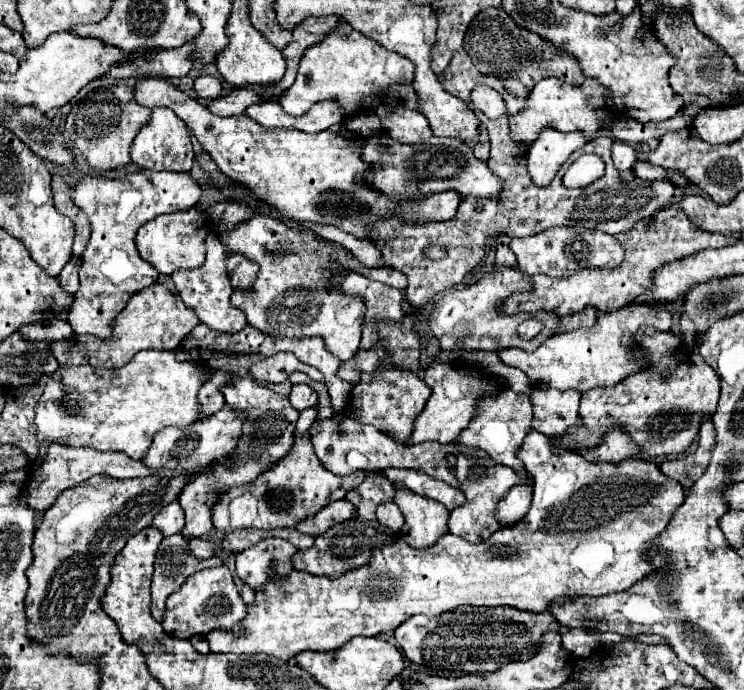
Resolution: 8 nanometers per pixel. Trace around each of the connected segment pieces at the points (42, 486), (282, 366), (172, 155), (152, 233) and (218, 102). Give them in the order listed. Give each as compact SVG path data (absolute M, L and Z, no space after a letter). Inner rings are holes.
M49 443L43 461L31 471L31 477L27 483L29 507L33 507L35 511L45 511L55 503L55 499L59 497L59 493L63 489L75 487L77 483L83 483L85 479L89 479L97 473L103 473L103 475L109 475L115 479L129 479L129 477L145 477L145 475L151 475L153 471L143 467L141 461L129 459L125 453L97 451L97 449L89 449L89 447L71 447L71 445L61 445L61 443Z
M285 351L265 357L263 361L253 363L249 367L249 373L253 375L253 379L257 379L261 383L283 383L295 371L307 373L313 381L323 381L323 375L319 371L315 371L315 367L301 363L293 353L285 353Z
M153 107L149 123L141 127L141 131L137 133L137 137L131 145L131 159L143 169L189 171L195 155L193 155L191 139L189 139L187 125L183 123L183 119L179 119L175 115L175 111L171 111L169 107Z
M197 207L181 213L169 213L145 223L135 237L141 259L149 261L159 273L171 275L175 269L193 269L205 261L207 221Z
M233 89L229 95L211 101L207 107L215 115L229 117L229 115L241 115L249 105L259 105L259 103L265 103L265 99L261 99L261 95L257 95L253 89Z

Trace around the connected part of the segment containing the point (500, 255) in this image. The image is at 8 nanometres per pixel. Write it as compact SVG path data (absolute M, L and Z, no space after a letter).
M499 235L497 239L497 257L495 265L505 265L505 267L515 267L515 255L509 249L509 237Z

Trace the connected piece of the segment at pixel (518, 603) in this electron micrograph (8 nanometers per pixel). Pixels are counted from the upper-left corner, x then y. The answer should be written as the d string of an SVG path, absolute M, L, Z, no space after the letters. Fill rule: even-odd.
M531 429L531 433L525 437L525 443L521 445L521 451L517 453L523 463L525 469L529 471L529 475L533 477L533 505L529 509L529 513L525 515L525 519L521 519L521 523L513 525L513 527L503 527L499 531L495 531L485 543L469 543L457 535L443 535L435 547L429 549L411 549L407 543L403 543L403 539L397 537L397 543L389 543L389 547L377 547L377 551L373 551L373 563L369 567L361 567L361 571L351 571L349 575L343 575L341 579L325 579L325 577L317 577L317 575L307 575L305 571L293 571L293 575L289 575L289 579L285 579L285 583L281 583L281 589L277 587L277 583L267 583L261 591L255 591L255 599L257 605L251 605L247 609L247 617L243 619L243 627L245 627L245 635L237 637L231 631L211 631L209 633L209 649L211 653L265 653L265 655L273 655L281 661L289 661L293 659L297 653L301 651L333 651L337 647L341 647L347 639L355 637L355 635L365 635L365 637L375 637L379 633L391 633L395 631L405 619L409 619L411 615L427 615L427 617L439 617L445 611L453 611L459 605L473 605L473 607L499 607L499 605L509 605L509 607L517 607L523 611L547 611L551 607L551 603L555 599L561 597L579 597L579 595L591 595L591 597L599 597L605 593L617 593L617 591L625 591L629 587L633 587L637 581L641 581L645 575L651 575L655 569L653 565L653 555L655 555L655 539L665 531L665 527L669 525L673 513L677 507L683 505L685 501L685 489L681 487L681 483L677 483L675 479L667 477L665 473L661 473L661 469L651 463L651 461L639 461L639 459L623 459L623 463L593 463L593 461L585 461L579 459L577 453L567 451L557 447L555 443L551 443L549 437L541 435L539 431Z

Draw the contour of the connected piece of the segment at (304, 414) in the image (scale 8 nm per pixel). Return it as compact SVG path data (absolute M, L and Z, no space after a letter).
M315 407L301 411L301 417L295 427L295 443L289 449L287 457L283 457L281 463L277 463L277 467L271 467L269 471L261 473L253 487L249 487L249 489L245 489L243 485L231 487L223 497L219 497L217 505L213 507L213 525L217 531L221 531L221 533L235 531L235 527L231 525L229 503L233 499L241 497L243 493L249 493L257 499L257 509L255 509L257 513L255 513L251 527L271 531L271 529L281 529L281 527L295 527L301 519L305 519L305 517L317 513L321 507L325 507L325 503L343 499L347 491L351 491L353 487L357 487L365 479L363 471L341 477L341 475L327 471L323 467L323 463L319 463L319 459L313 451L313 445L311 445L311 435L309 435L309 429L315 423L315 417L317 417Z

